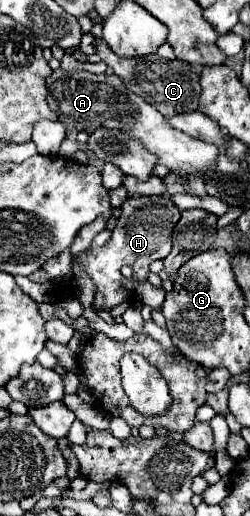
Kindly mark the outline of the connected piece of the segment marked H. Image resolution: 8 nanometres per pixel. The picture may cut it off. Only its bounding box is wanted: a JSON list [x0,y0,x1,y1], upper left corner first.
[79,196,179,310]

